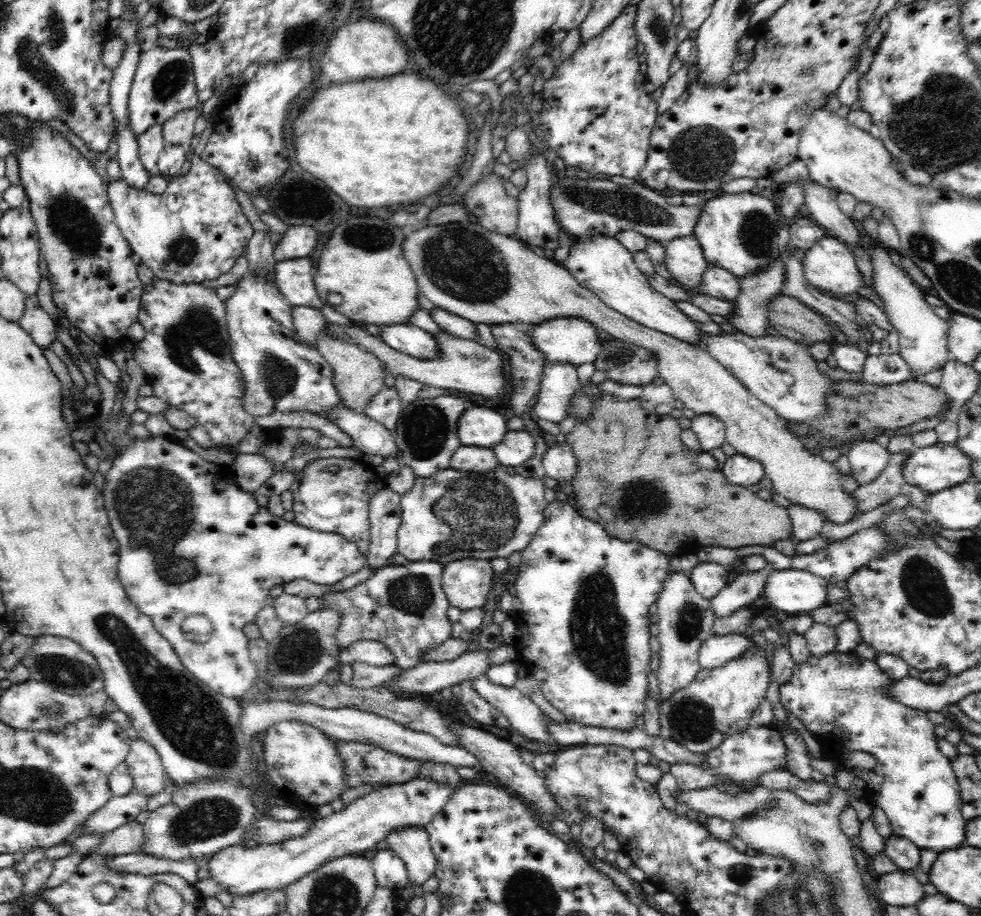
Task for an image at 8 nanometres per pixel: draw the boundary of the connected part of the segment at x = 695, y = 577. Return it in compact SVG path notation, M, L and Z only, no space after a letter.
M699 563L692 568L692 573L688 576L694 589L703 597L710 601L722 588L727 586L728 567L718 563Z

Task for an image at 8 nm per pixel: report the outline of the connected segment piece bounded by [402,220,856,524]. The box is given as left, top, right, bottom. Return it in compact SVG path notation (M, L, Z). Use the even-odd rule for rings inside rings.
M465 220L428 226L405 235L402 240L402 253L410 271L416 276L419 294L426 296L434 306L472 321L475 325L480 322L488 325L538 325L555 318L584 319L594 325L598 334L602 336L650 351L656 359L658 377L672 389L673 397L682 401L683 406L693 410L696 415L706 413L717 416L726 425L727 443L736 449L736 453L742 453L762 463L766 477L774 485L774 493L791 500L794 505L813 508L821 516L822 512L826 512L828 520L834 524L845 524L855 516L855 497L846 494L838 484L841 472L836 470L832 463L825 462L821 456L813 456L805 450L800 439L790 433L790 429L782 423L777 412L756 398L727 368L724 368L724 365L713 359L704 346L688 344L669 334L646 328L621 312L612 310L591 290L580 285L564 267L554 261L540 258L524 241L514 236L490 232L476 223Z

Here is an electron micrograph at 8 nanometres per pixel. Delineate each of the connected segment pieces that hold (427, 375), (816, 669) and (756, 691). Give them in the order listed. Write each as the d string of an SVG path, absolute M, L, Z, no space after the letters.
M326 322L322 333L330 333L340 341L360 345L362 349L372 353L376 359L380 360L380 363L386 367L386 374L392 374L395 377L403 376L426 386L452 390L458 395L466 392L466 394L482 394L486 398L504 394L504 388L506 388L500 352L486 349L475 340L452 336L445 330L431 333L436 345L438 345L438 356L434 360L420 360L398 352L396 349L390 348L379 337L368 334L366 330L364 331L355 324L344 326L343 324Z
M836 651L826 654L820 658L816 658L810 655L808 660L800 662L800 664L794 664L792 668L792 676L788 682L784 684L779 684L779 693L780 693L780 702L784 709L787 712L792 712L800 722L804 725L804 728L808 733L811 733L813 737L820 743L821 736L824 735L834 738L834 748L838 751L839 754L847 755L848 753L853 752L865 752L871 754L875 758L875 769L873 771L864 771L860 772L856 768L852 768L850 772L856 778L861 778L866 784L866 789L876 792L876 803L875 806L878 806L884 810L887 814L891 827L893 828L893 833L896 836L902 836L908 840L911 840L918 848L927 848L932 850L932 852L944 852L944 850L952 850L952 848L958 848L962 846L964 842L964 817L960 812L960 795L958 788L958 781L954 776L954 769L952 768L950 760L938 749L938 742L940 741L937 735L935 734L935 725L928 718L928 713L916 710L915 708L908 708L898 701L884 695L886 692L886 686L892 682L892 679L888 675L884 674L880 667L873 660L864 660L860 658L856 653L837 653Z
M755 644L741 657L728 661L724 666L701 668L687 687L678 689L678 692L658 706L659 736L695 753L708 752L729 735L748 728L758 702L766 696L770 681L764 650Z

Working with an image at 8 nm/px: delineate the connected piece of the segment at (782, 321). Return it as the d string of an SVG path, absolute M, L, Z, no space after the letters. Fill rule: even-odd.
M777 295L768 302L768 325L792 341L801 344L830 342L832 331L808 305L797 298Z

